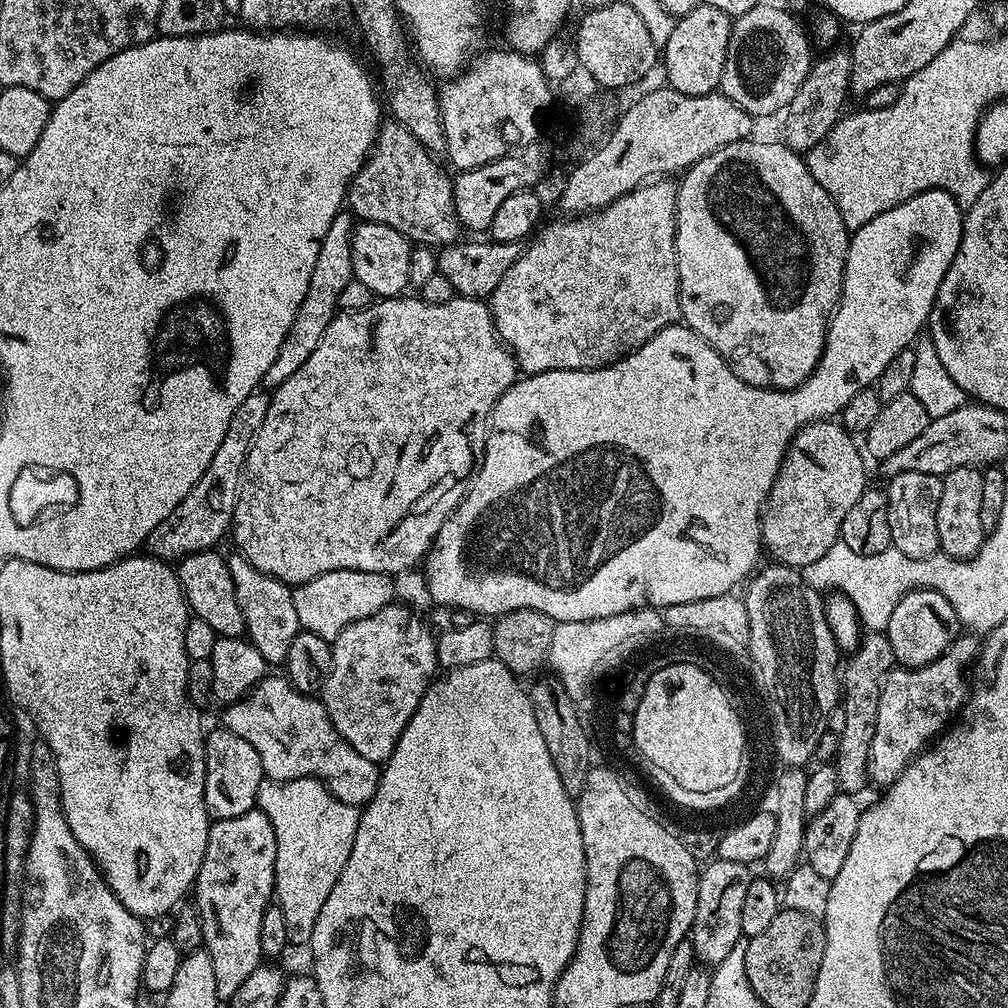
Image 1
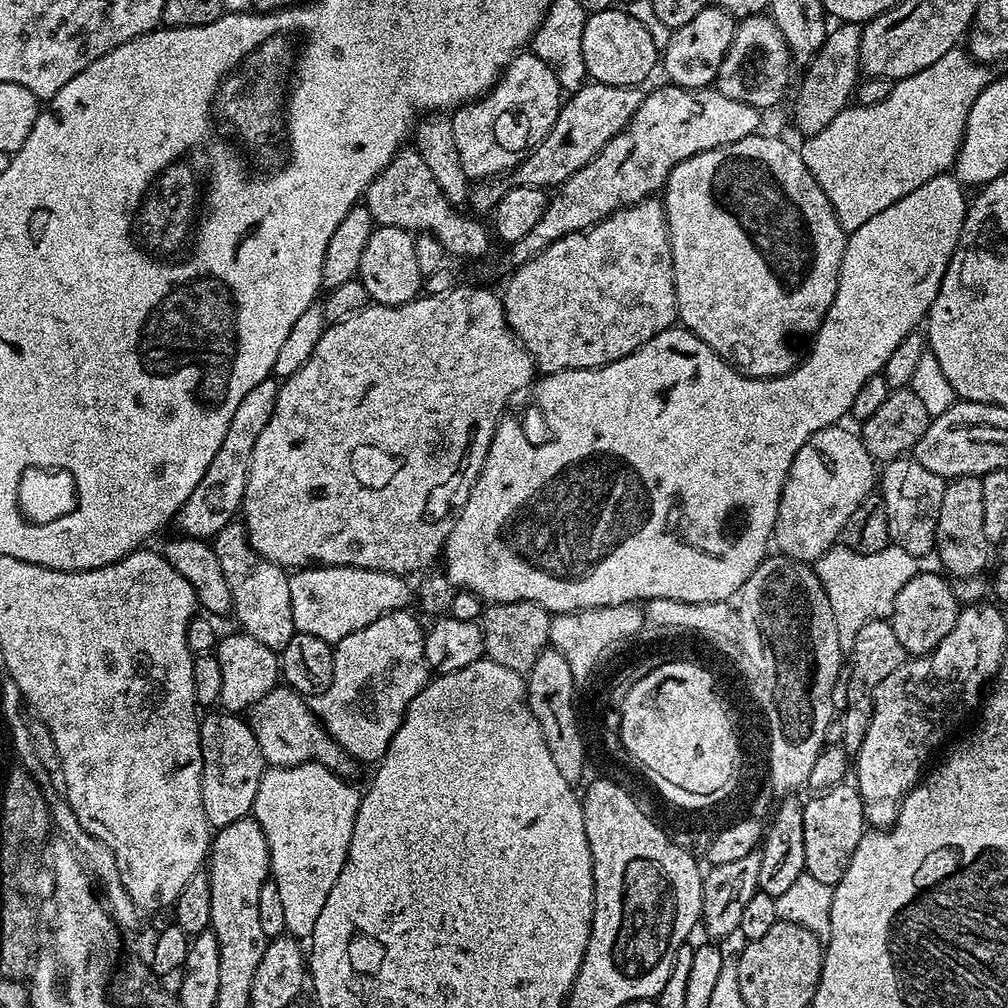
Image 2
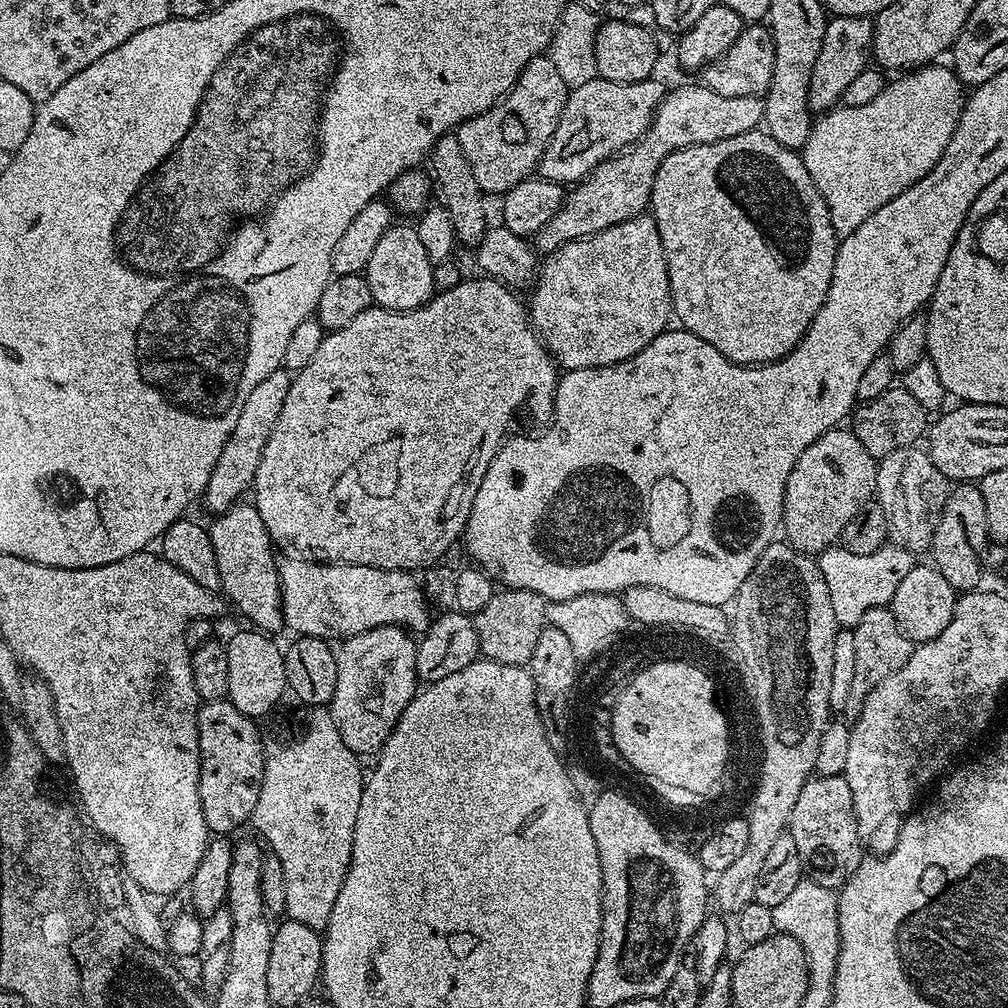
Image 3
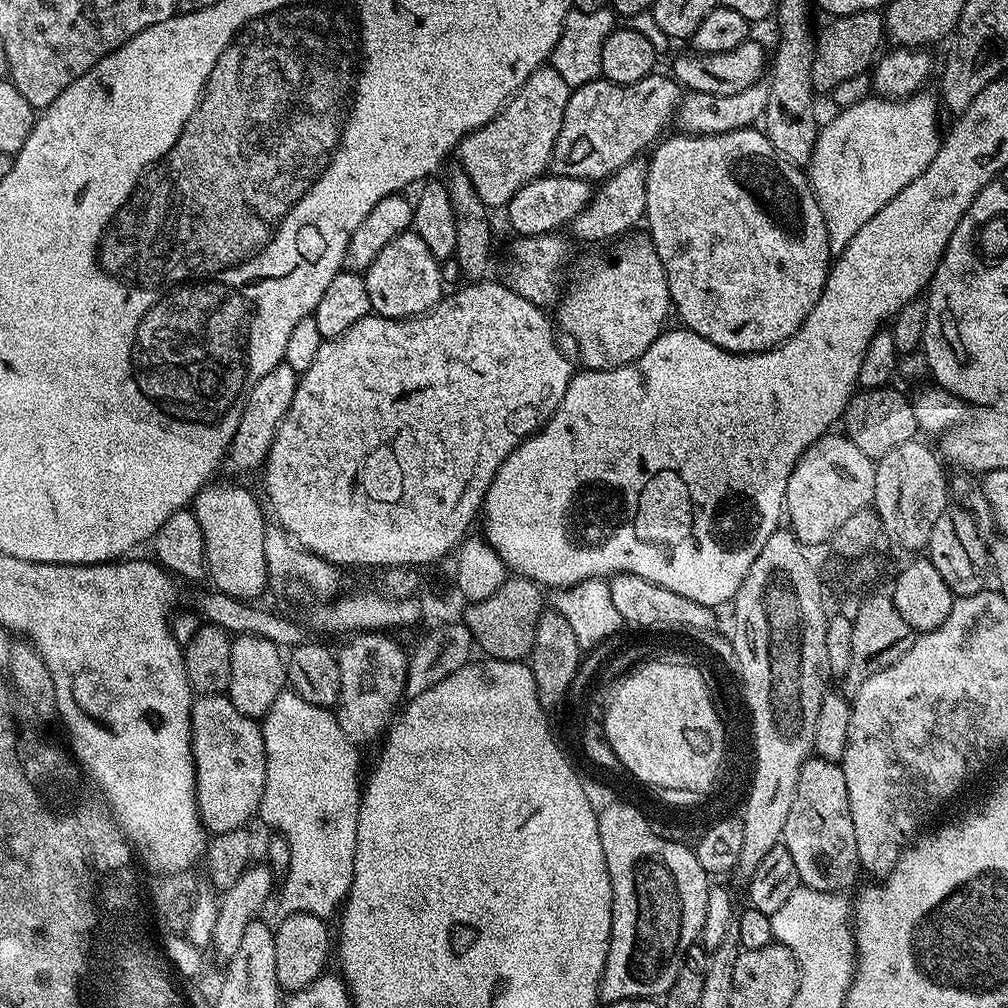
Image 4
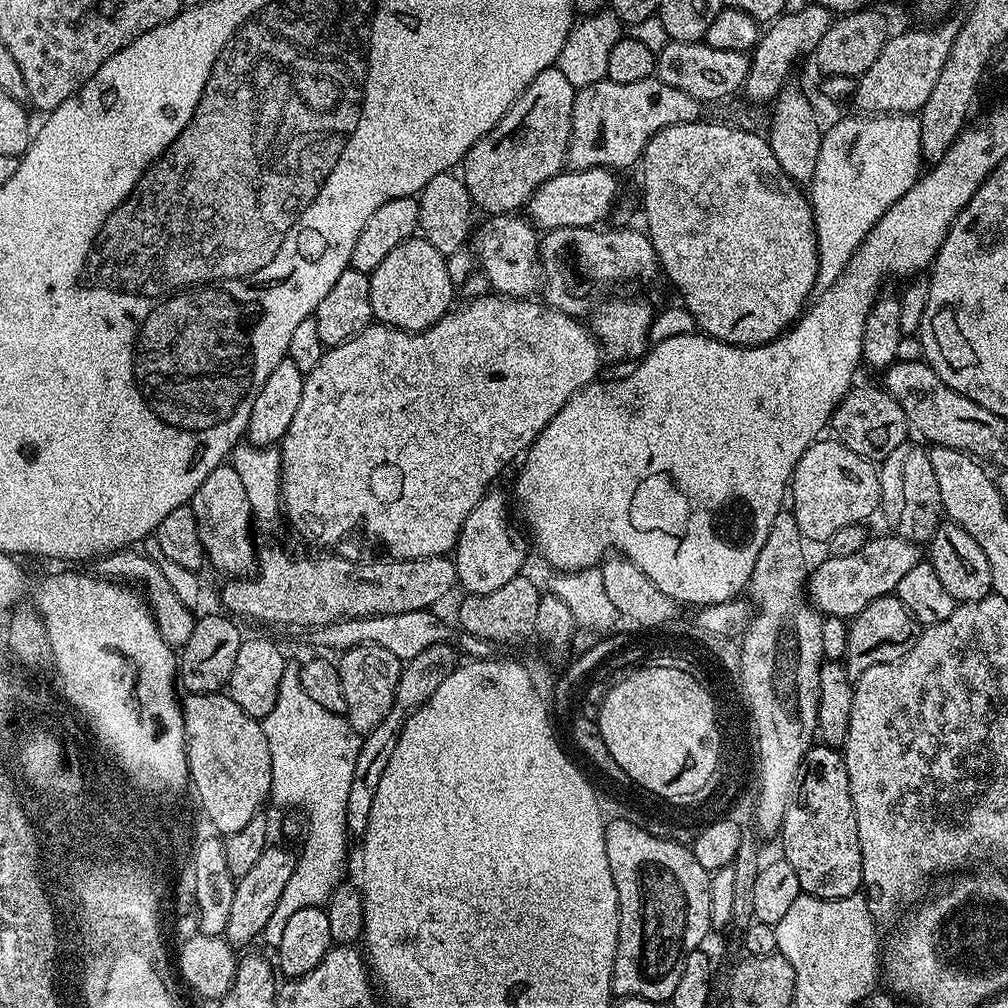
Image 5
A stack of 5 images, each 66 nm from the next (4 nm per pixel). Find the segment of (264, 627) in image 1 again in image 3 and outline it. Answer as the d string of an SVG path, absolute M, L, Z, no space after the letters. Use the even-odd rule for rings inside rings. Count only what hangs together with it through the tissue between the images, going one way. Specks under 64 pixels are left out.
M237 502L219 513L208 533L214 546L214 562L218 562L220 588L227 603L237 608L253 629L276 634L285 627L281 596L278 556L272 553L274 542L268 537L255 503Z

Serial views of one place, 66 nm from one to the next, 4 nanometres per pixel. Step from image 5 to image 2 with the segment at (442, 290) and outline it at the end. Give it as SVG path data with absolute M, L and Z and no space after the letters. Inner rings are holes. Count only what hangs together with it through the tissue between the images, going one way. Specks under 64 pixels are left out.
M381 224L373 227L372 233L366 238L366 250L362 250L362 262L358 273L358 279L362 282L362 286L366 286L368 291L369 301L398 306L415 300L417 296L421 295L425 277L418 270L418 254L414 251L415 241L416 236L413 233L402 230L398 226Z

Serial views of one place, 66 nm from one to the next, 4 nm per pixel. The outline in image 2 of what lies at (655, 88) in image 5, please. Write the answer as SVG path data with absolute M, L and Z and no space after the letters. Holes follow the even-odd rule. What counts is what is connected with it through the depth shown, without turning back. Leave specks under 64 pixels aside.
M595 82L585 83L576 92L571 93L570 100L562 104L562 118L546 134L546 138L521 160L514 169L515 179L521 184L530 184L534 188L551 189L566 182L586 162L590 162L634 118L640 103L644 101L645 93L639 87L610 86Z

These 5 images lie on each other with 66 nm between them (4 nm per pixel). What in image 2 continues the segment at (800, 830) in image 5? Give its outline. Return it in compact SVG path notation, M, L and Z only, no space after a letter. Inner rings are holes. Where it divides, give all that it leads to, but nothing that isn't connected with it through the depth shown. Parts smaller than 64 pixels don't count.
M852 782L839 784L811 798L803 801L804 870L818 878L818 882L835 886L842 874L846 874L846 866L850 866L850 858L854 858L854 850L858 850L858 842L864 837L864 800Z

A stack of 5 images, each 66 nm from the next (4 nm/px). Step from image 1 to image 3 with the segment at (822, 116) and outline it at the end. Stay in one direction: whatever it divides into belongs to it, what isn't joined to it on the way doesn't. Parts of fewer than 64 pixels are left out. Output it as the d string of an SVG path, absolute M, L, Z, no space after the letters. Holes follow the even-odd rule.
M832 16L822 38L822 50L814 58L814 70L810 70L810 94L808 107L813 113L831 112L840 104L846 86L862 70L869 67L872 50L873 21L867 16Z

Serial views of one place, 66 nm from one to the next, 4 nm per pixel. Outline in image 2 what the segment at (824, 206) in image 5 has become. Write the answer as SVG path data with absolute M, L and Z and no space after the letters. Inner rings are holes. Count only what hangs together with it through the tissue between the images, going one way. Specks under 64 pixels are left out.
M959 47L951 48L949 52L942 54L942 58L938 58L938 62L934 62L934 66L926 66L926 70L918 70L918 74L914 74L910 78L895 81L890 94L884 101L878 102L878 106L856 104L844 108L842 114L838 114L838 118L834 118L834 122L830 122L830 126L818 130L818 134L807 137L803 141L804 145L799 145L798 151L802 162L806 162L806 170L810 170L810 174L814 174L814 182L818 182L818 186L822 186L826 198L830 198L830 206L834 206L834 214L846 234L858 230L858 226L862 226L862 222L870 222L870 218L874 218L874 214L882 214L882 210L886 210L886 206L894 206L894 202L898 202L898 198L906 198L906 194L918 190L918 186L930 182L930 178L940 176L955 165L956 155L966 130L966 118L970 114L970 106L974 106L974 98L978 98L978 94L982 94L982 90L988 85L990 81L988 72L989 69L973 60L967 51L961 50Z

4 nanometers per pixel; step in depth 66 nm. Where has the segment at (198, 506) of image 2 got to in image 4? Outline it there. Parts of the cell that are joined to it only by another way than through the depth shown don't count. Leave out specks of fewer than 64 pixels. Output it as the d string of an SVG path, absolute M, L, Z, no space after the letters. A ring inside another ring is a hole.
M281 362L270 370L263 378L258 378L258 386L250 390L246 406L242 410L242 418L238 422L238 430L234 430L232 444L226 453L227 463L232 463L236 472L252 472L261 467L268 458L268 451L276 437L282 418L286 418L286 410L290 410L290 402L294 402L294 390L300 377L289 364Z

